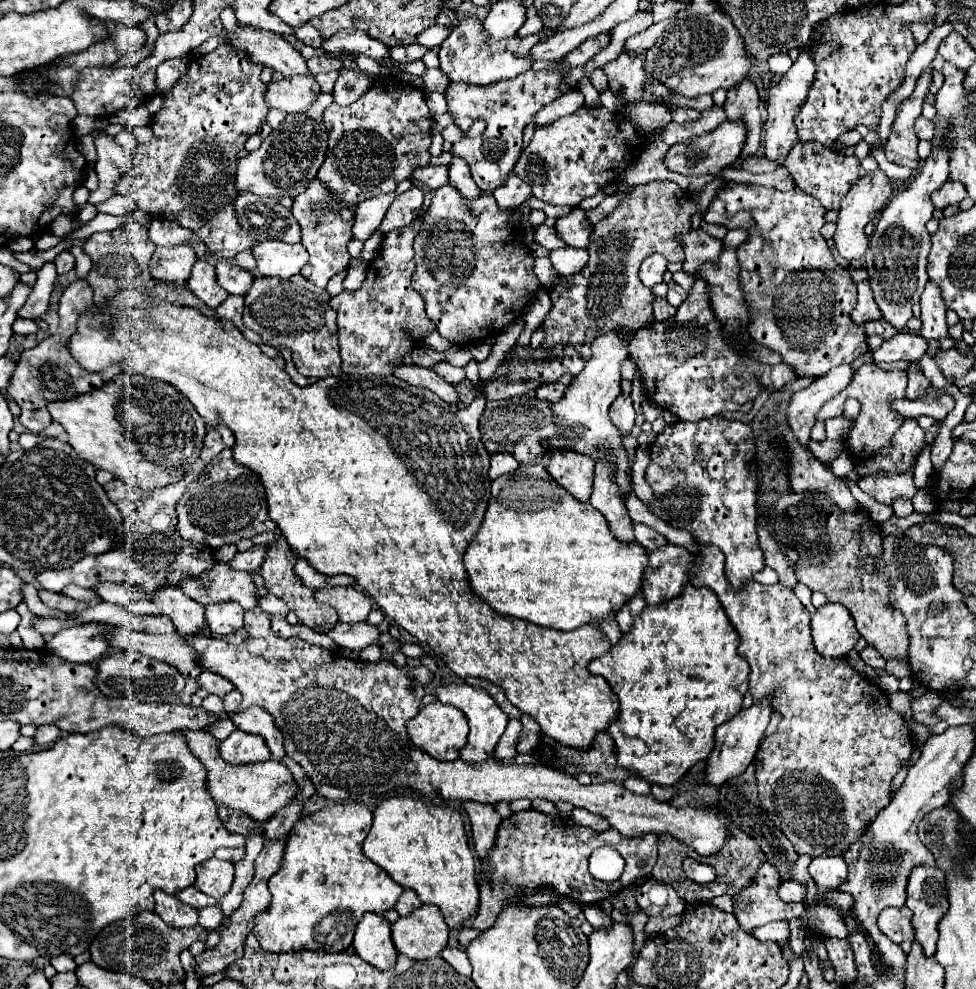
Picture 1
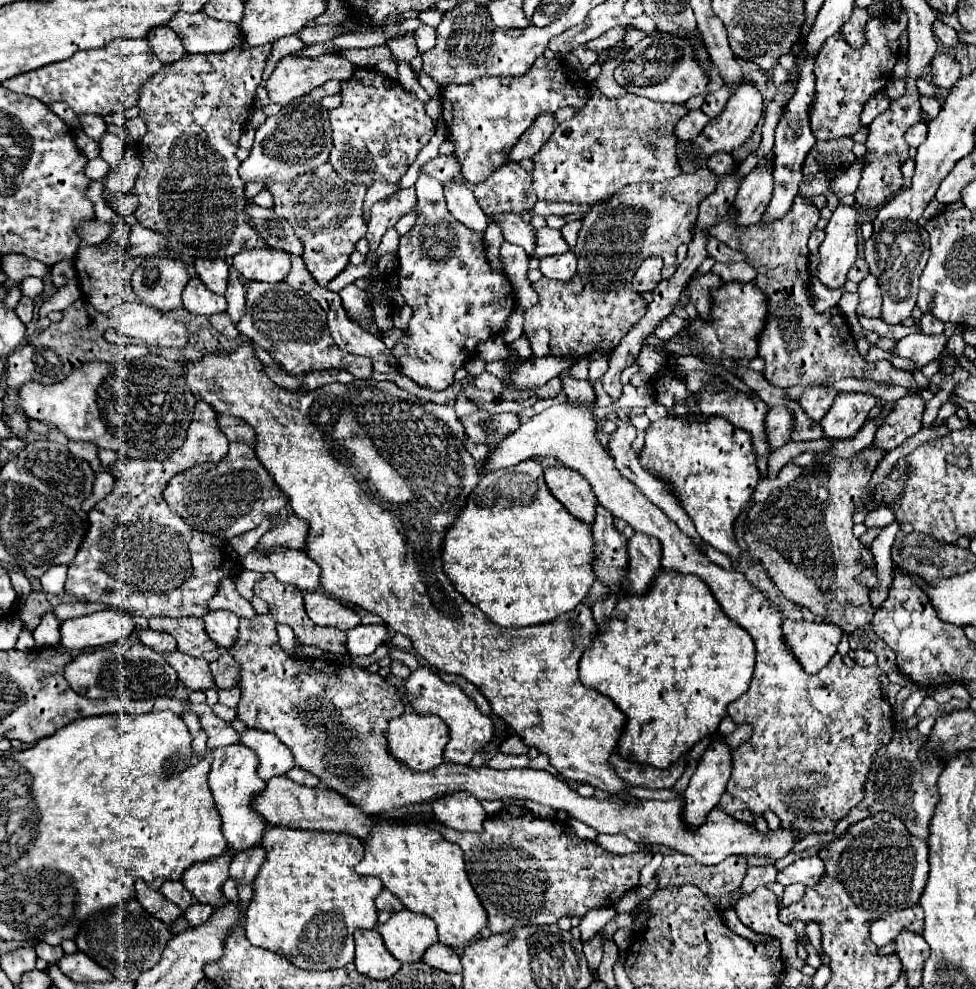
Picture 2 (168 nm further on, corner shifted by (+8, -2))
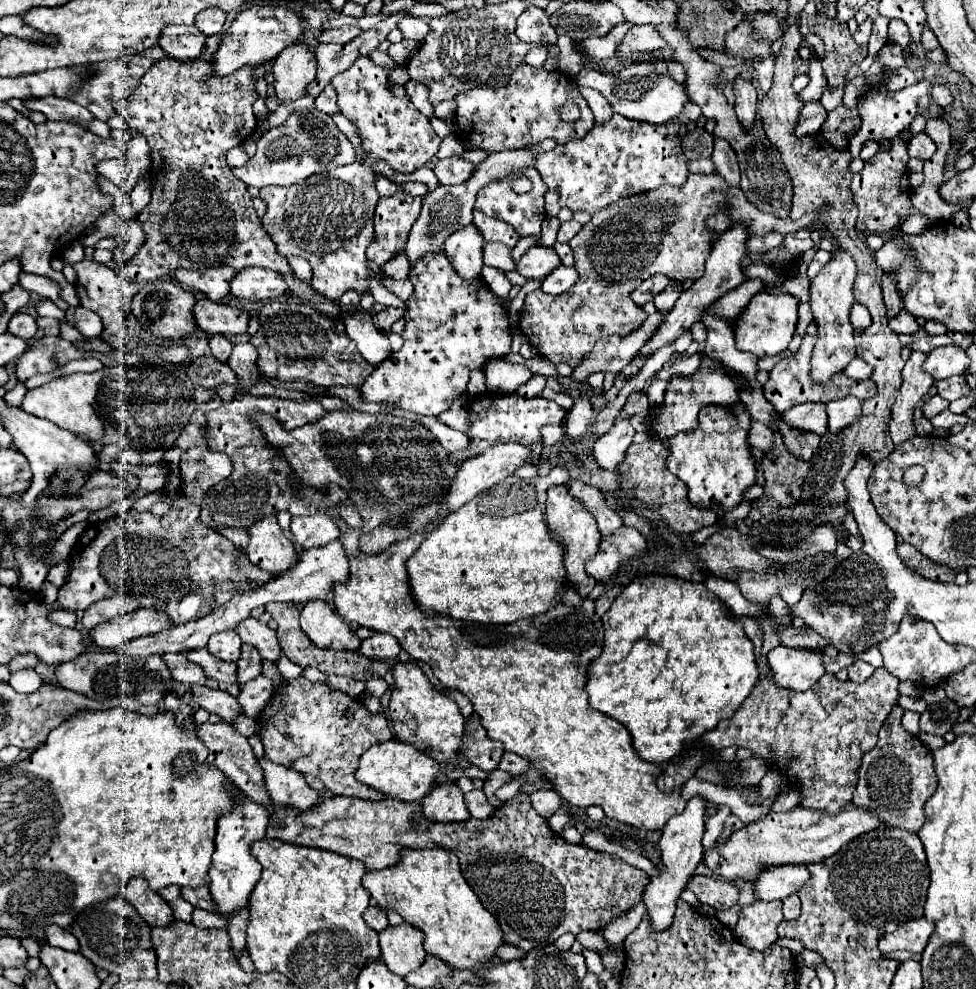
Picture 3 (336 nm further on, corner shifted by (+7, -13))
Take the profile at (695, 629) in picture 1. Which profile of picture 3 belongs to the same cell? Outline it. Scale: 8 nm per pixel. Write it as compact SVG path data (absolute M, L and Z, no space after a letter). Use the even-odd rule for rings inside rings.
M646 575L646 577L638 577L634 579L612 603L612 607L608 609L608 613L602 617L602 625L606 629L604 635L604 649L600 653L600 657L596 661L590 663L588 667L588 681L586 681L586 693L588 693L588 701L590 707L602 713L608 713L612 719L620 721L622 725L626 725L626 729L632 735L632 745L638 751L638 755L648 761L648 763L668 763L670 759L674 759L676 755L680 755L684 751L686 745L694 743L698 737L702 737L706 731L716 729L716 725L722 719L732 717L732 713L736 713L736 709L740 707L740 703L750 695L750 691L754 689L754 683L758 679L758 667L756 667L756 657L754 657L754 645L752 641L746 637L742 623L730 619L728 609L724 607L724 603L714 595L708 593L704 583L692 583L688 579L676 577L676 575Z

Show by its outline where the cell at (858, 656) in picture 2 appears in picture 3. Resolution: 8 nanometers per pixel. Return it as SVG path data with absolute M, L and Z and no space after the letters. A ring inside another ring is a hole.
M856 661L854 665L848 667L848 677L854 681L854 683L862 683L866 681L870 675L874 673L874 667L866 661Z

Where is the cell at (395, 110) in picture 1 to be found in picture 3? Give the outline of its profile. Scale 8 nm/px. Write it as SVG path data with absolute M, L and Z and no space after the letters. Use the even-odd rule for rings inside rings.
M360 57L350 69L338 73L332 79L332 85L338 93L340 113L358 129L364 149L362 165L368 165L374 171L376 161L386 161L396 173L412 173L436 155L440 137L434 133L430 119L412 105L408 95L396 97L388 89L388 73L388 69L372 63L370 57Z

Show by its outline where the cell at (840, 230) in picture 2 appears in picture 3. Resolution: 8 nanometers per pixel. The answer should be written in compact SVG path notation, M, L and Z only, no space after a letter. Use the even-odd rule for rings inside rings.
M844 249L832 251L832 259L824 265L824 269L812 279L810 283L810 305L814 313L814 321L818 325L818 341L812 353L812 369L810 375L816 383L828 381L834 373L844 369L856 357L856 343L854 343L854 329L848 321L850 307L854 303L852 283L856 277L856 263Z

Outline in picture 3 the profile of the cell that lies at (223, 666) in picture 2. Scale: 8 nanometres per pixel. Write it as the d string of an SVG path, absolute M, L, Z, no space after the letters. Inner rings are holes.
M244 643L240 661L236 665L238 665L238 685L244 685L244 683L248 683L248 681L252 681L252 679L256 679L260 675L262 657L258 655L256 647Z

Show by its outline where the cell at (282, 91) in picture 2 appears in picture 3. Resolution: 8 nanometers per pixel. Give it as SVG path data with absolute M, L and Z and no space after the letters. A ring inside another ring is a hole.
M286 47L274 61L274 89L278 101L296 101L316 77L316 57L308 47Z

